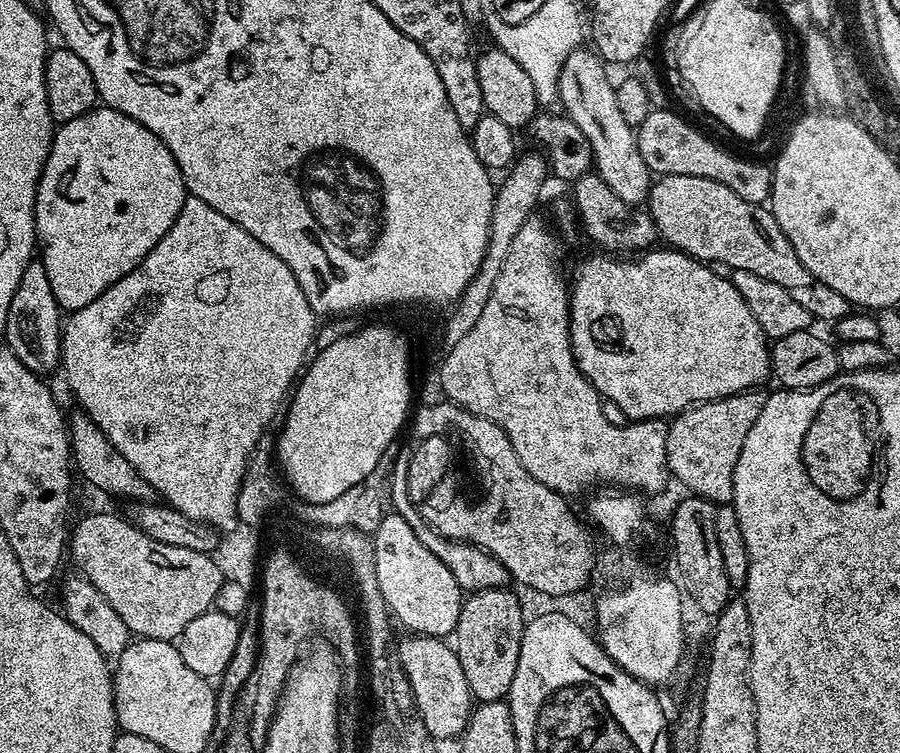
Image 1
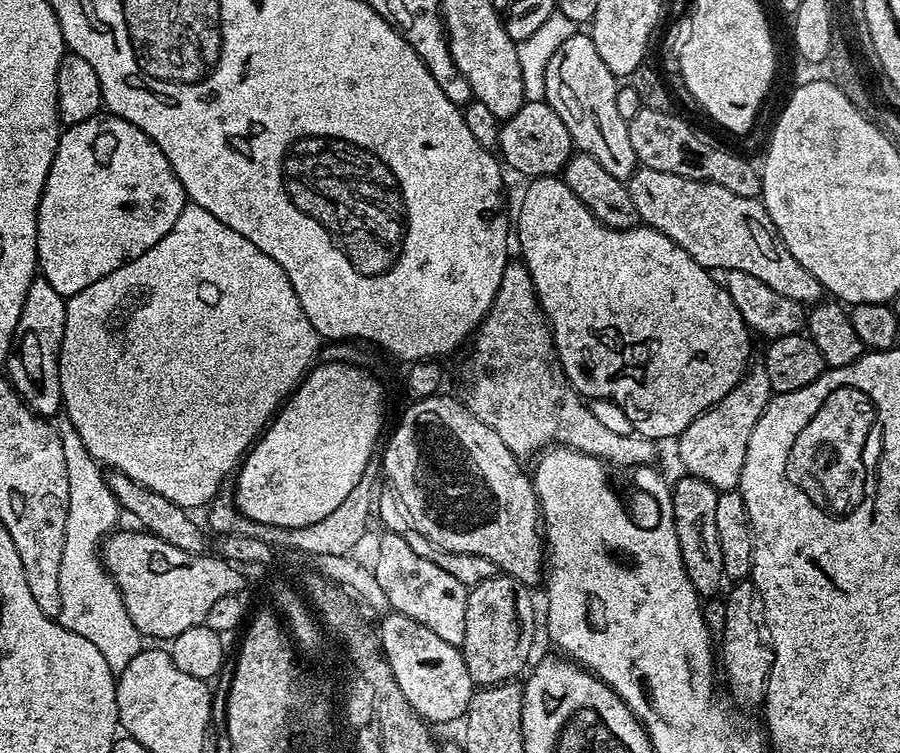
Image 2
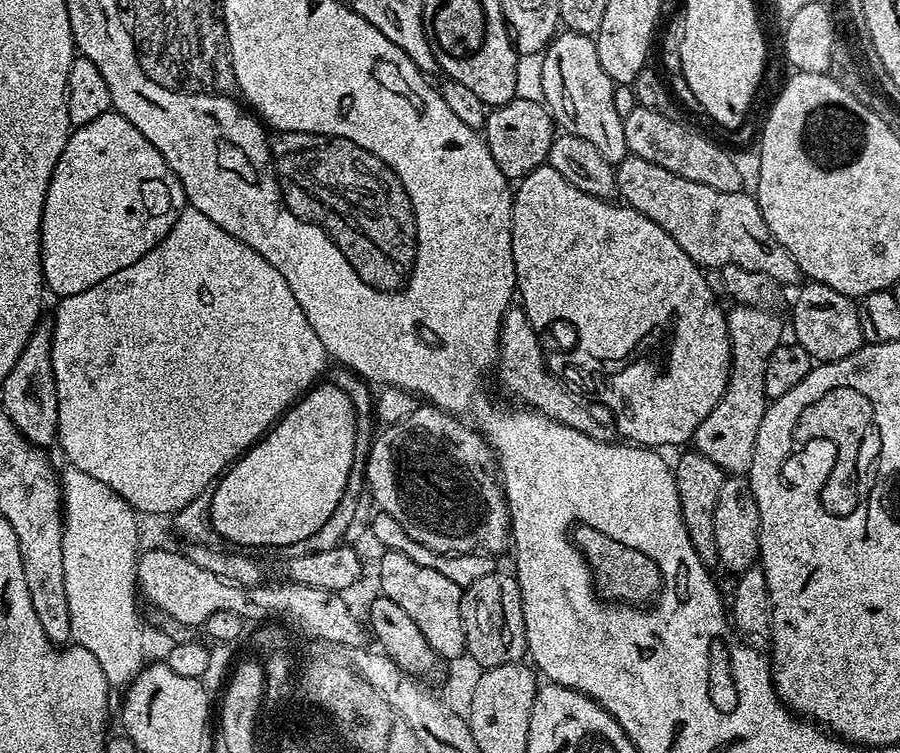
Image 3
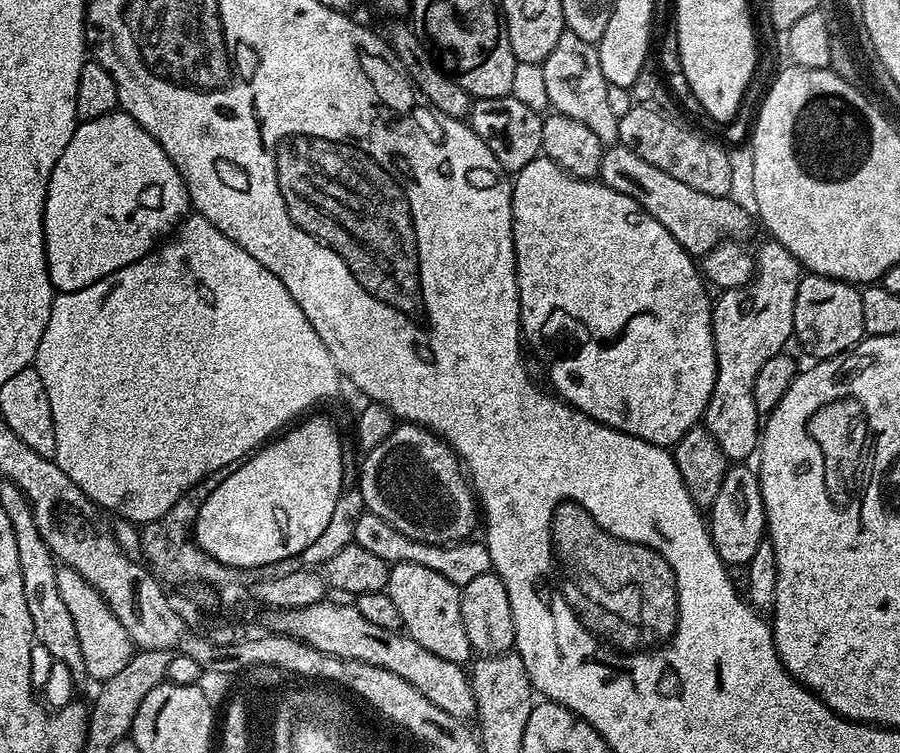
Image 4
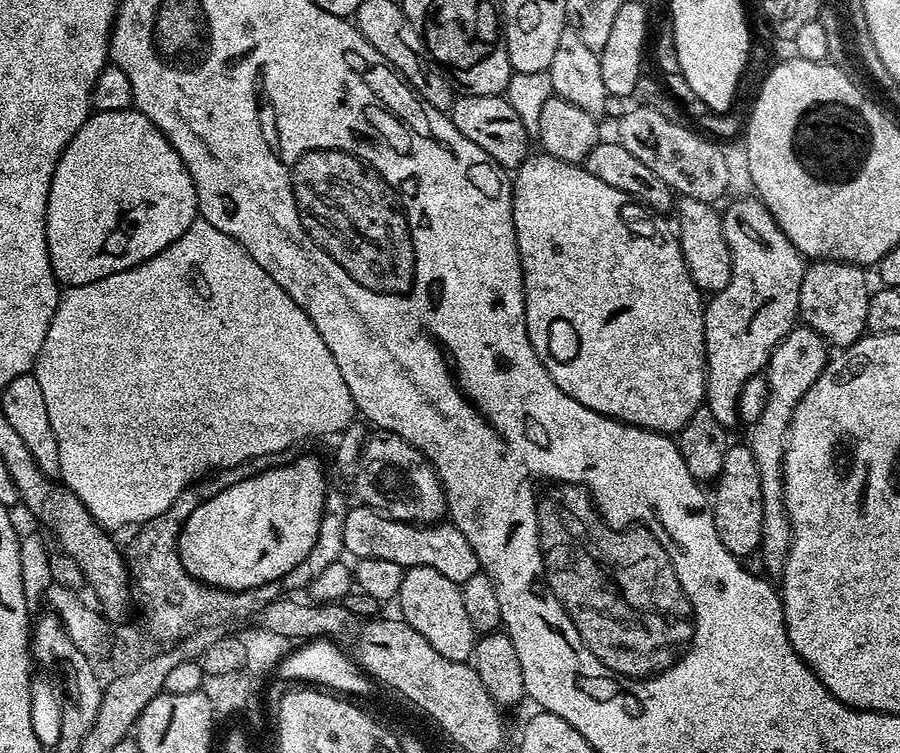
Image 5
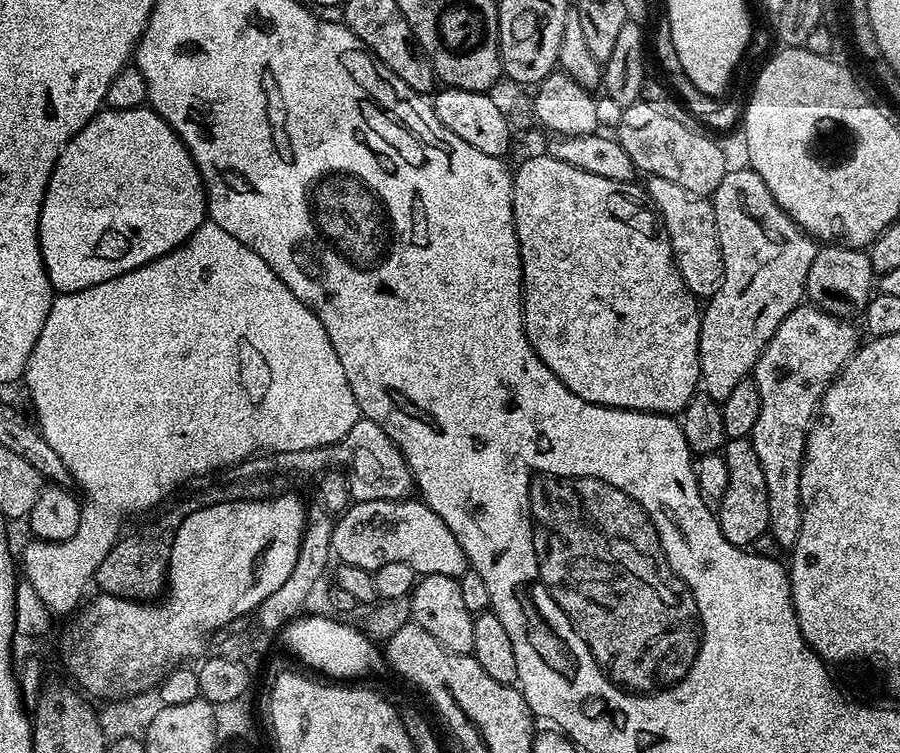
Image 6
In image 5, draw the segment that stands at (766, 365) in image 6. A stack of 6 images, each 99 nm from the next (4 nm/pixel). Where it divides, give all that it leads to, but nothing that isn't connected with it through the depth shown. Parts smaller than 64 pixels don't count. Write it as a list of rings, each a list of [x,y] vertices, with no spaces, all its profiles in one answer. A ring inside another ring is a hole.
[[[807,326],[793,328],[787,338],[772,351],[772,356],[768,360],[766,369],[768,378],[766,410],[762,410],[762,415],[758,417],[758,422],[754,422],[747,429],[748,437],[746,437],[746,443],[754,454],[754,462],[758,466],[758,478],[760,479],[762,498],[764,499],[762,502],[762,538],[760,539],[758,557],[760,556],[761,566],[765,568],[763,571],[772,578],[783,577],[784,567],[788,561],[788,551],[792,545],[792,527],[790,526],[788,511],[784,505],[784,445],[788,439],[788,427],[792,421],[794,410],[802,398],[802,394],[806,394],[806,390],[810,390],[810,386],[814,386],[818,374],[822,374],[822,370],[828,365],[829,359],[829,345],[825,344],[824,339],[813,328]]]

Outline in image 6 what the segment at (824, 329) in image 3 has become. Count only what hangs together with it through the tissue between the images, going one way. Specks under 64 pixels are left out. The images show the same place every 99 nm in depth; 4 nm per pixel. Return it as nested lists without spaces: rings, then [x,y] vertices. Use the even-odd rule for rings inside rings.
[[[839,242],[829,243],[817,251],[810,266],[806,296],[815,307],[832,316],[856,318],[874,295],[874,273],[867,251],[863,248],[849,248]]]

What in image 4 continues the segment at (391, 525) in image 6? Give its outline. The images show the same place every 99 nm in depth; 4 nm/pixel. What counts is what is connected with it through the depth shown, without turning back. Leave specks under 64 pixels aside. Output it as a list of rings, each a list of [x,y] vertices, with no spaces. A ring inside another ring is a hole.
[[[363,511],[357,520],[357,526],[354,527],[354,542],[362,546],[362,550],[370,550],[370,554],[382,558],[389,566],[401,564],[402,562],[414,562],[418,566],[430,566],[430,570],[438,570],[442,578],[454,582],[457,586],[463,586],[466,582],[471,582],[473,578],[479,578],[480,575],[492,571],[490,562],[490,550],[476,538],[461,540],[451,546],[443,544],[424,544],[420,540],[410,538],[402,534],[390,522],[378,518],[378,514]]]

